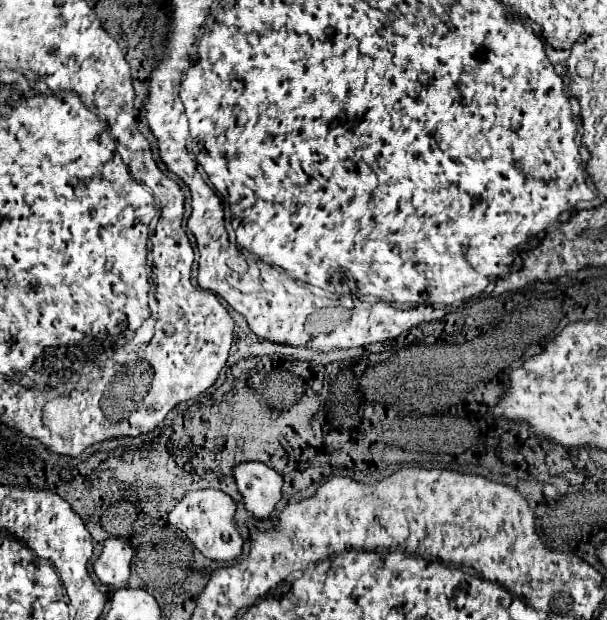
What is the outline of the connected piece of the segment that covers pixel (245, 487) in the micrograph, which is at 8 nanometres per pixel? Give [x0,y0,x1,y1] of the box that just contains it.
[232,461,282,519]

